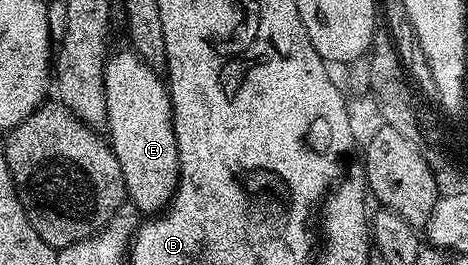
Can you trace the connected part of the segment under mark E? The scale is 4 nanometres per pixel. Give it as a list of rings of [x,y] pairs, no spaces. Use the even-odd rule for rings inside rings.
[[[131,48],[119,50],[110,55],[107,59],[107,67],[103,69],[103,79],[105,80],[105,104],[107,105],[107,124],[106,133],[109,135],[111,150],[117,156],[117,164],[121,164],[121,176],[125,176],[125,188],[130,205],[134,207],[140,215],[154,216],[167,209],[171,198],[175,194],[175,189],[179,183],[179,157],[177,156],[177,136],[173,128],[173,112],[171,111],[171,91],[164,79],[161,77],[160,71],[155,70],[147,65],[144,58],[140,58],[138,54]]]

